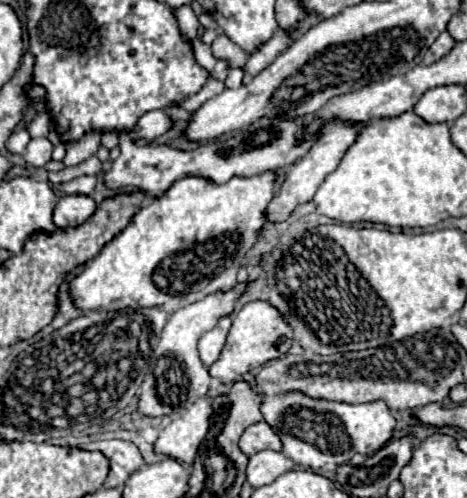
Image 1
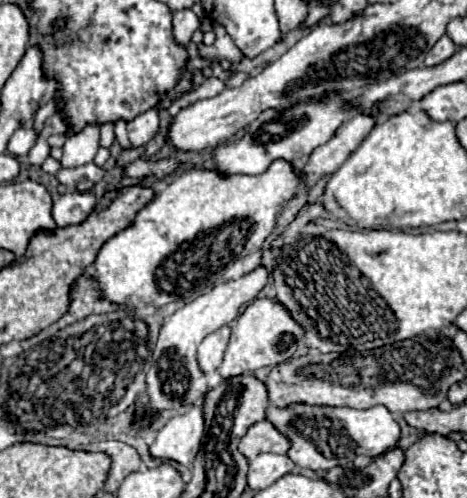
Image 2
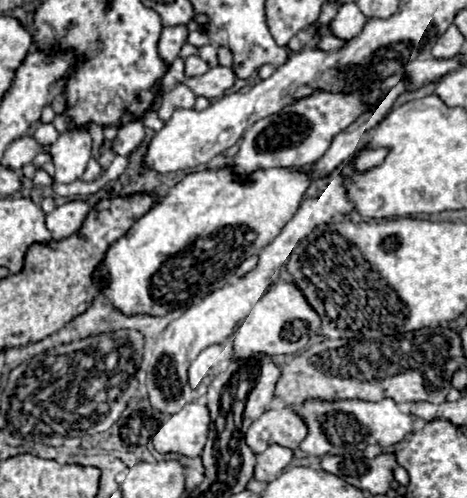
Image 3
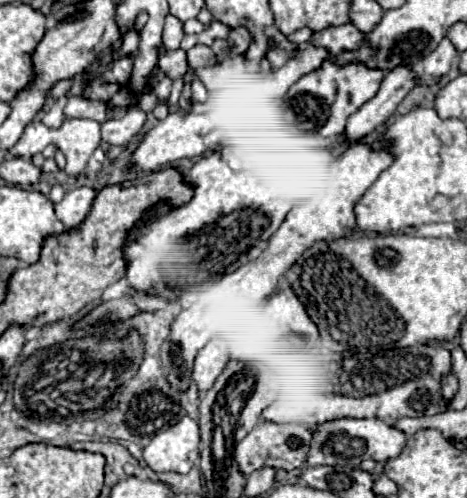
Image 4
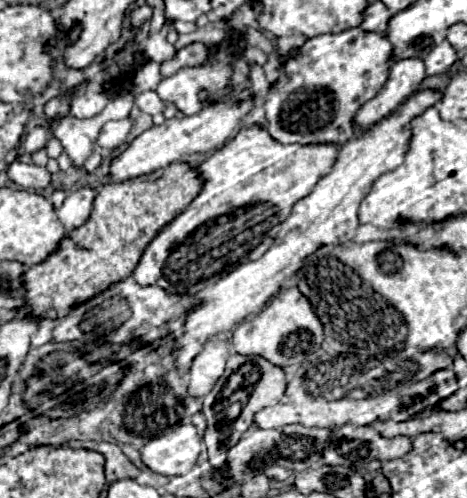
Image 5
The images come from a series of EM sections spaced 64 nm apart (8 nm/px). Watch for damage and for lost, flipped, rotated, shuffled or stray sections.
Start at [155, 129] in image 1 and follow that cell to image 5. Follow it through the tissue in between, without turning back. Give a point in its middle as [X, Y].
[114, 133]

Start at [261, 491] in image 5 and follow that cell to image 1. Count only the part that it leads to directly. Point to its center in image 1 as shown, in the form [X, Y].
[263, 469]

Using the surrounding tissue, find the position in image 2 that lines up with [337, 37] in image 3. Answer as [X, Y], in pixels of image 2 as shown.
[345, 24]

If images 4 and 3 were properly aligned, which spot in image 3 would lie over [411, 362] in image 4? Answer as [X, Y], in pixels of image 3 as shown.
[419, 349]

